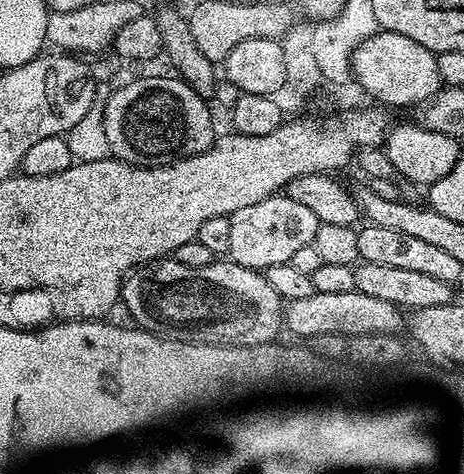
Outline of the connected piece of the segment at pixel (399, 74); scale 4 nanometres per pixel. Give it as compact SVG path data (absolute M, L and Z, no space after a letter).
M379 29L370 35L353 52L352 71L359 82L374 98L379 98L381 105L410 106L413 102L425 103L432 94L437 94L444 83L438 67L438 55L432 53L424 44L400 36L400 32Z

